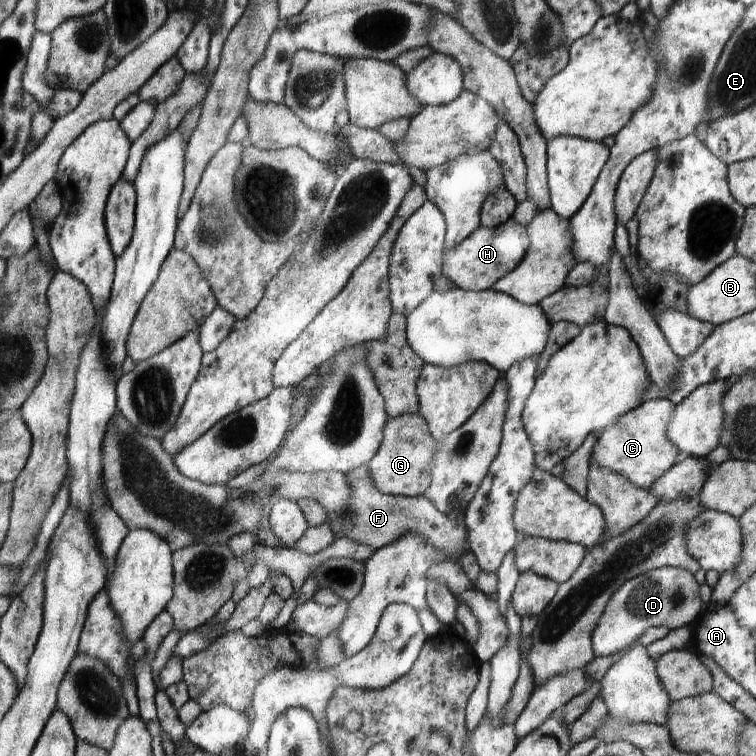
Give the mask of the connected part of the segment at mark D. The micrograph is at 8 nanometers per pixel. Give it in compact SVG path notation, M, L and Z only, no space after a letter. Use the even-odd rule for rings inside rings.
M663 567L640 574L627 581L614 598L610 598L610 606L605 607L604 613L597 623L592 635L592 649L595 657L616 655L619 651L636 644L646 632L654 627L664 626L672 631L692 625L696 618L702 600L698 592L698 582L694 574L680 568Z

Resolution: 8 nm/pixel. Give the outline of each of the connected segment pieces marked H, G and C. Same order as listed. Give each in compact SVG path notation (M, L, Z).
M510 218L510 221L507 221L501 228L479 227L465 240L446 247L441 274L452 283L454 288L466 291L486 291L491 289L506 274L517 269L528 251L529 234L526 227Z
M419 413L391 418L385 426L381 449L366 465L377 490L384 495L424 497L432 485L433 457L437 453L436 442L429 430L428 420Z
M663 399L644 401L626 417L598 434L598 442L593 448L591 460L600 468L620 474L634 486L646 491L654 485L662 474L680 462L681 454L668 438L669 423L673 421L676 408Z

